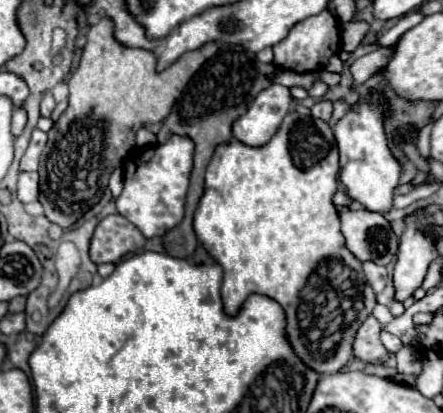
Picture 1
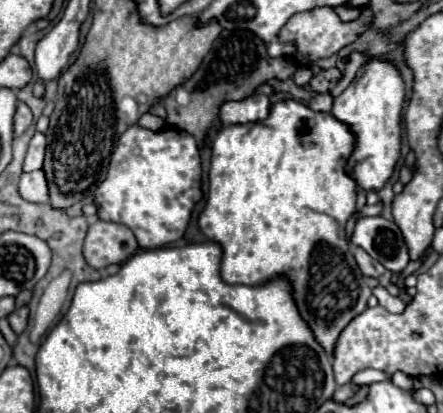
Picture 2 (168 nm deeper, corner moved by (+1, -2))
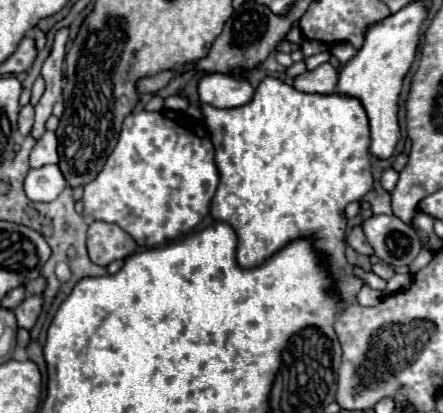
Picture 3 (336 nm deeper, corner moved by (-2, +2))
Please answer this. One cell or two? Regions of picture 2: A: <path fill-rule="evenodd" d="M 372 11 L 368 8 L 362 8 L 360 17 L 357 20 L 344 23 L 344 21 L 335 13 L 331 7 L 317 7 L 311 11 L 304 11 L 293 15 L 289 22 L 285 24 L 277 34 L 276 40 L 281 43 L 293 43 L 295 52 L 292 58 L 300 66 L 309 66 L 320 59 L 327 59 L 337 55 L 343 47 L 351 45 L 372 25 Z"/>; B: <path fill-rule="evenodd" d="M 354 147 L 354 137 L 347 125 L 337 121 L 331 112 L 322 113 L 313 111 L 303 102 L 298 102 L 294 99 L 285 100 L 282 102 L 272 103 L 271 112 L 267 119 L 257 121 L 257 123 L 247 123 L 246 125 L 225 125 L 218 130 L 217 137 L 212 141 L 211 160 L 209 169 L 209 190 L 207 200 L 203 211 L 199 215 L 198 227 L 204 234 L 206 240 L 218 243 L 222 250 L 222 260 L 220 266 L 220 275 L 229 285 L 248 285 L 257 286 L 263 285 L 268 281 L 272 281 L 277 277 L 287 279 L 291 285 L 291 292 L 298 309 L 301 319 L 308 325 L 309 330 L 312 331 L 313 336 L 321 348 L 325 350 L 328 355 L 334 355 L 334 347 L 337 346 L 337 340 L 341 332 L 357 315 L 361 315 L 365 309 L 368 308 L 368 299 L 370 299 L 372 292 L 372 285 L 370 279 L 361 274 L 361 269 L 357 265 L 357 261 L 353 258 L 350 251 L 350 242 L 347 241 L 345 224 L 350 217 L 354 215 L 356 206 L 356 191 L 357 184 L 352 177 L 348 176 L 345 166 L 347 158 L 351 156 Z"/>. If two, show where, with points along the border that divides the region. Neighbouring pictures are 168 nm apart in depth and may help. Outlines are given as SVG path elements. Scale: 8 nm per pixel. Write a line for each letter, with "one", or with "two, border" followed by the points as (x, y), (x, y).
A: one
B: one

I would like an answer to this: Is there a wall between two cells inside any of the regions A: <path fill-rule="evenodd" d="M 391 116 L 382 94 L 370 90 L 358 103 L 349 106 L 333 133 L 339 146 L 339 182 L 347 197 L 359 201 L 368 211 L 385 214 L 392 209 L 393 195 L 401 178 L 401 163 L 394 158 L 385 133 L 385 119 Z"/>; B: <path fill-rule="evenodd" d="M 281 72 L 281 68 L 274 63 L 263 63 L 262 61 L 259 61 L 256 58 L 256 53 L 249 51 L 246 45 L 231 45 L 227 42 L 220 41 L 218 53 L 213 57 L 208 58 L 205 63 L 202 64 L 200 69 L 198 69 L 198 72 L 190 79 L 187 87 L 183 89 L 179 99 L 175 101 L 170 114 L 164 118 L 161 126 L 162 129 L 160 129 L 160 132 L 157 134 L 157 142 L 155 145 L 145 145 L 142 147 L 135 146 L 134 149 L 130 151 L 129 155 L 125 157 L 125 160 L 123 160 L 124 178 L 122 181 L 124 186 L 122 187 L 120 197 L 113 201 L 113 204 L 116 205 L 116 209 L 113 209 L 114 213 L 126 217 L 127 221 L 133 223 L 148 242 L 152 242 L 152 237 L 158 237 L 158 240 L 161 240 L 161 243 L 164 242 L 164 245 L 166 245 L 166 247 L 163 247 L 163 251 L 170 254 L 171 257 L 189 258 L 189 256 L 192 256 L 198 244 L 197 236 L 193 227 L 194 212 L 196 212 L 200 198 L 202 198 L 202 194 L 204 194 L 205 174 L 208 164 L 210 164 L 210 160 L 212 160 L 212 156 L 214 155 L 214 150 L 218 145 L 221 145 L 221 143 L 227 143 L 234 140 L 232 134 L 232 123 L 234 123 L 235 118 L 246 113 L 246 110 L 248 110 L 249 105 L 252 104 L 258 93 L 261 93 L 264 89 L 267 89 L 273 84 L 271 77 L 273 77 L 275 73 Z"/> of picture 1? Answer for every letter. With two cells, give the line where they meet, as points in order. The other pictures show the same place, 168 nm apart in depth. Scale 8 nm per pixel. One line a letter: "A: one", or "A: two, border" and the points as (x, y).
A: one
B: two, border (157, 142), (165, 141), (172, 134), (185, 134), (194, 144), (183, 216), (161, 240)

